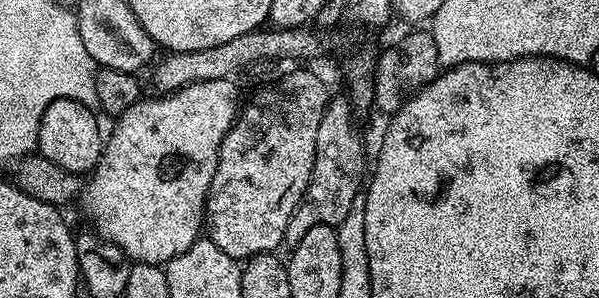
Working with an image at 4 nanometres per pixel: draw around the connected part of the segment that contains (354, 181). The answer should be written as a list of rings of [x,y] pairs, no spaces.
[[[341,97],[329,99],[324,120],[320,120],[320,128],[316,128],[316,160],[312,164],[312,176],[306,195],[302,197],[302,202],[288,220],[284,239],[287,247],[292,248],[300,244],[307,232],[317,226],[337,228],[344,216],[348,216],[352,200],[356,200],[363,189],[364,179],[368,174],[366,150],[362,147],[362,138],[358,135],[357,128],[354,127],[356,114],[352,109],[352,103],[349,97]]]

